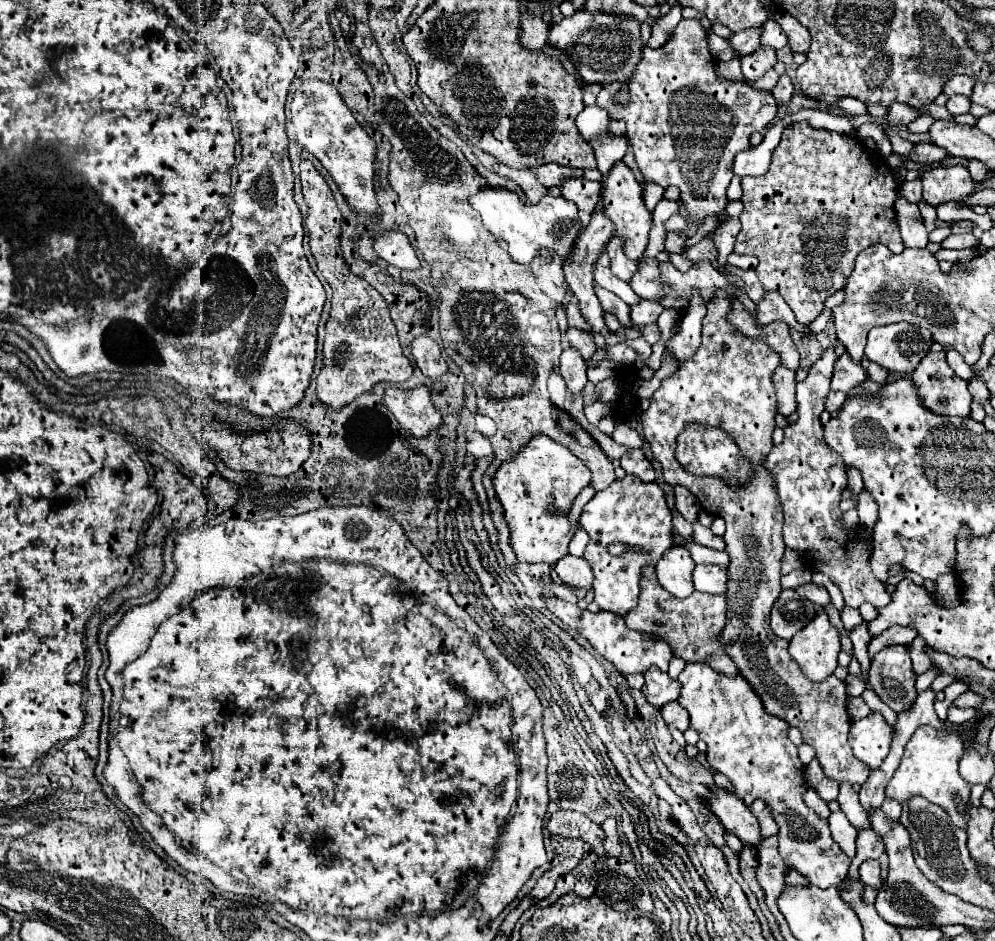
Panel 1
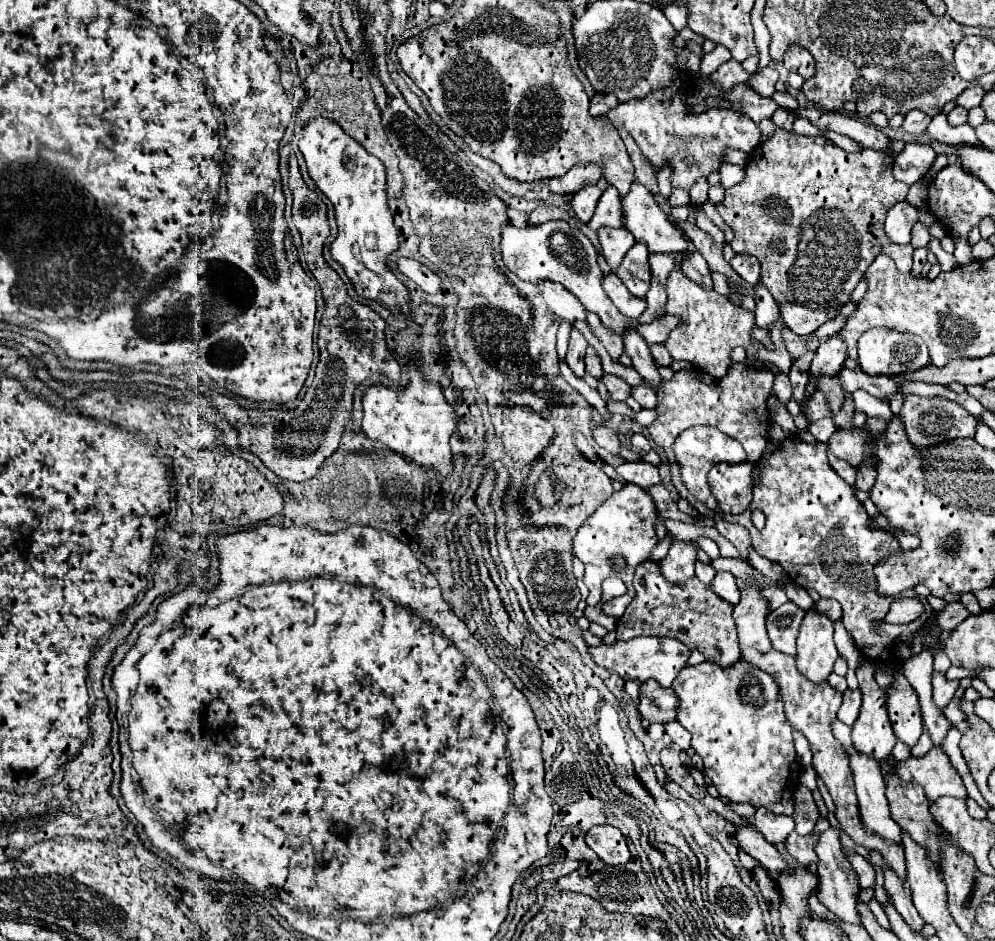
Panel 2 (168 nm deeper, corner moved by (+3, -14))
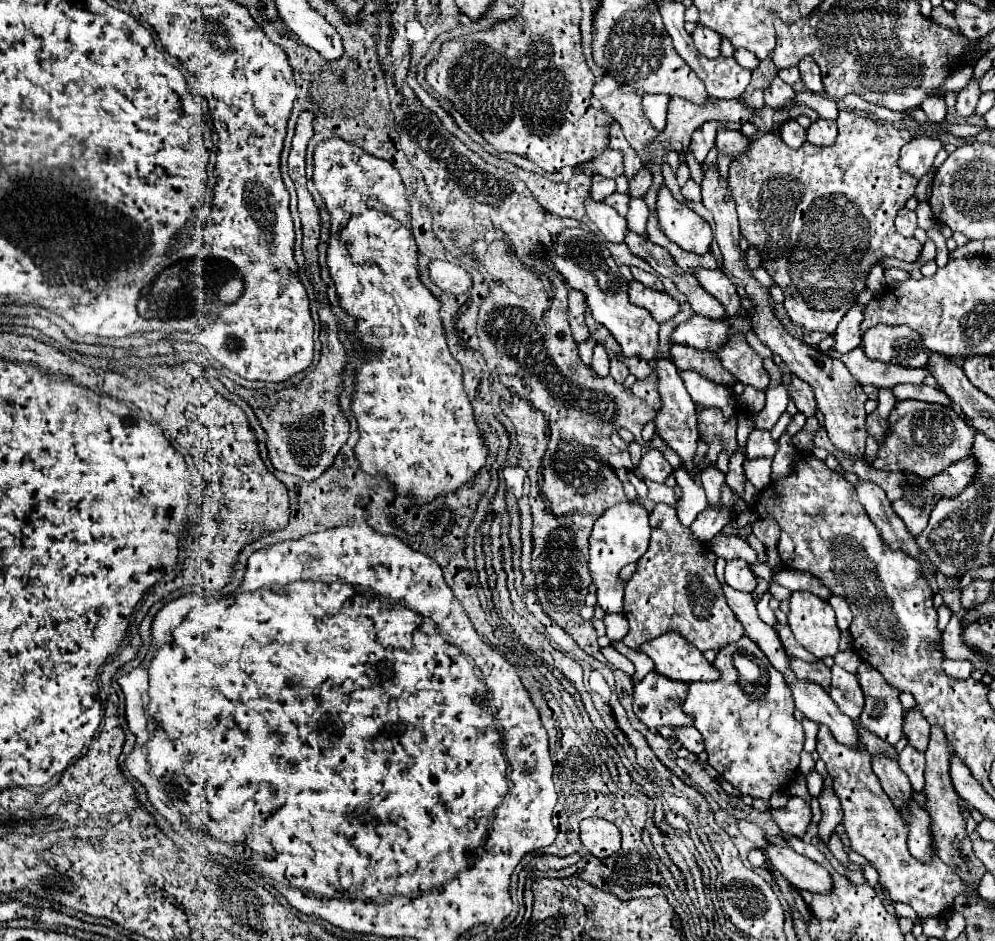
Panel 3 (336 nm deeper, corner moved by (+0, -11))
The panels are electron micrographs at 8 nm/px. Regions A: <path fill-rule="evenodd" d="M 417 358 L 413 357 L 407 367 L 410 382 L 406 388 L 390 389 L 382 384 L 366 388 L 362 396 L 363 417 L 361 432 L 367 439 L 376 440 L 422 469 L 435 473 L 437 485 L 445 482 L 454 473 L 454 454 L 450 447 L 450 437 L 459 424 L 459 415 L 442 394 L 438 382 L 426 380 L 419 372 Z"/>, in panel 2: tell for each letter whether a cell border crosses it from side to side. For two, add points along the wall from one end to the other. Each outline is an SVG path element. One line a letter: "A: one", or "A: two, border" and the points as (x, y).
A: one

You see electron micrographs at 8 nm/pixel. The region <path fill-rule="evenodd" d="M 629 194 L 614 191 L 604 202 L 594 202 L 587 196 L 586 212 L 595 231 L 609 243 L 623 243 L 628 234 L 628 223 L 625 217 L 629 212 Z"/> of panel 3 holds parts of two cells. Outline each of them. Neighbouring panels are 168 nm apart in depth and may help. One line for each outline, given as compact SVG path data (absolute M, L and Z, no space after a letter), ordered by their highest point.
M614 191L609 197L605 198L604 202L610 205L614 211L617 211L617 214L621 215L621 217L627 216L630 202L629 194L625 195L619 191Z
M587 196L585 199L586 212L595 231L609 243L623 243L628 234L628 223L625 217L617 214L605 202L594 202Z

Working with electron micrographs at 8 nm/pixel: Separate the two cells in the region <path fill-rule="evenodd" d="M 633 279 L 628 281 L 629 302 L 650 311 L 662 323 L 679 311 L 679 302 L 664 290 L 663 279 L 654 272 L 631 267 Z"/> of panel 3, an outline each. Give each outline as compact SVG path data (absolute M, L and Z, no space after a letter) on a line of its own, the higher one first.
M631 267L633 279L639 281L644 287L653 289L654 291L664 290L663 279L654 272L647 272L637 267Z
M635 279L628 281L627 293L629 302L632 305L638 305L646 311L650 311L659 324L672 319L679 311L679 302L665 290L654 291L644 287L643 284Z

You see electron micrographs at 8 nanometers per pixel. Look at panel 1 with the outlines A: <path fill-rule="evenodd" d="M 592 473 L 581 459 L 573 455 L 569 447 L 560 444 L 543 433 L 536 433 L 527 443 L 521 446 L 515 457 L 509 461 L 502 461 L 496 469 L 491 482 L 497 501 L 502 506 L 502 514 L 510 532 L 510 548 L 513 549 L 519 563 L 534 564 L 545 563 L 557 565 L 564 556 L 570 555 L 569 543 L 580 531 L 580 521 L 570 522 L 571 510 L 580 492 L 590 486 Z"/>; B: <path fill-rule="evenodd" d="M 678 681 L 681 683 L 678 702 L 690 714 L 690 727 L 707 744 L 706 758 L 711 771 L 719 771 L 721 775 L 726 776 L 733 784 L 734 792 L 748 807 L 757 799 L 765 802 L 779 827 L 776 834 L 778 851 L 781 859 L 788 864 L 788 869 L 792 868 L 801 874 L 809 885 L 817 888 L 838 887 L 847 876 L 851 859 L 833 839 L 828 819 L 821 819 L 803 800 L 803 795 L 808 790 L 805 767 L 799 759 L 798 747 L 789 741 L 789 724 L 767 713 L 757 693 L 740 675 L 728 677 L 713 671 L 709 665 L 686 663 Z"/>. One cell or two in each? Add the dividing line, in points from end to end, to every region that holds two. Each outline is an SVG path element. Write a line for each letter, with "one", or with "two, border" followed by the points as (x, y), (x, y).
A: one
B: one

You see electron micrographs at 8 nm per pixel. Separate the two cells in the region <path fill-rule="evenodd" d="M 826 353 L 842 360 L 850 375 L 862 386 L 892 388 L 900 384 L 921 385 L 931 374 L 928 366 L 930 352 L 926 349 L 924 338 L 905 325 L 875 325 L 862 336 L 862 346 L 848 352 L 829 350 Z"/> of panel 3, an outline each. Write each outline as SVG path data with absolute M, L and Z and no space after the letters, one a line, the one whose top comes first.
M905 325L871 327L862 336L862 349L869 359L903 367L926 367L930 360L924 338Z
M862 346L848 352L826 352L830 357L842 360L850 375L862 386L874 385L876 388L892 388L900 384L921 385L931 374L929 366L910 368L894 365L894 363L882 363L867 358Z

